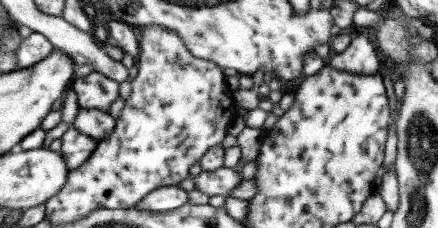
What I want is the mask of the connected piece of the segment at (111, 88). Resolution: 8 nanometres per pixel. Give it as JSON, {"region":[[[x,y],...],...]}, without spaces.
{"region":[[[96,70],[82,71],[72,87],[78,93],[81,108],[98,108],[106,112],[110,112],[122,90],[120,82]]]}

